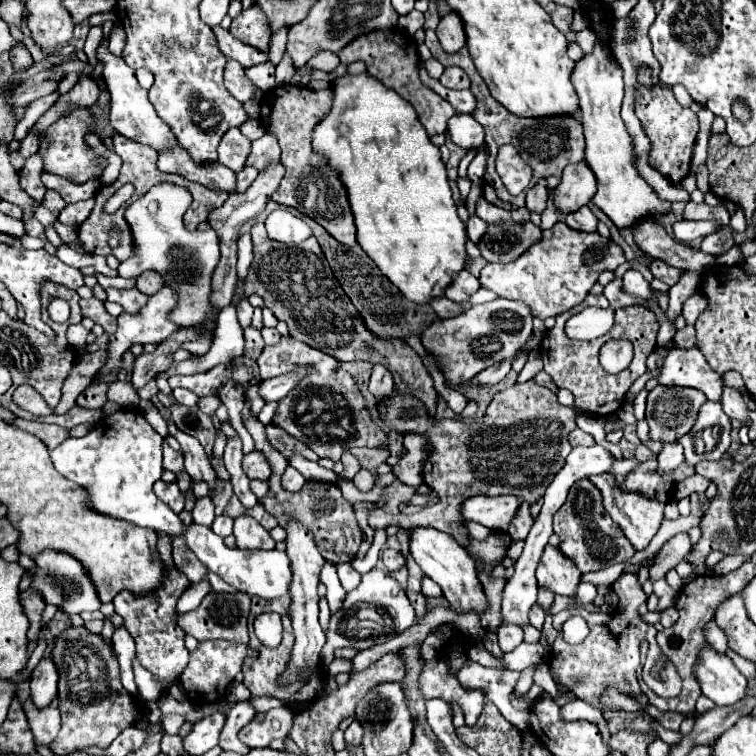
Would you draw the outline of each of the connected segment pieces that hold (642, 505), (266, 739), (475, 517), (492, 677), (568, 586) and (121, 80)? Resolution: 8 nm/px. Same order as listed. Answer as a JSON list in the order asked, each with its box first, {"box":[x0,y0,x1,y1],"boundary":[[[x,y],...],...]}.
[{"box":[590,472,664,550],"boundary":[[[604,472],[604,474],[596,474],[596,476],[590,476],[590,482],[602,492],[602,498],[604,498],[604,508],[608,510],[608,514],[614,518],[614,522],[622,528],[622,532],[626,534],[626,538],[632,542],[632,546],[636,550],[644,550],[650,540],[654,538],[654,534],[658,532],[660,528],[660,522],[664,518],[664,504],[654,500],[654,498],[648,498],[648,496],[642,496],[642,492],[628,492],[628,490],[622,490],[618,480]]]},{"box":[238,708,294,748],"boundary":[[[290,708],[268,710],[264,714],[258,714],[250,724],[246,724],[238,732],[238,738],[248,748],[264,748],[270,746],[272,740],[288,738],[292,722],[294,722],[294,712]]]},{"box":[462,496,520,532],"boundary":[[[472,496],[462,502],[462,516],[472,522],[480,522],[490,530],[506,532],[520,500],[516,496]]]},{"box":[458,662,530,731],"boundary":[[[478,662],[466,664],[458,674],[458,682],[468,690],[482,690],[486,696],[498,706],[501,714],[520,731],[529,729],[530,713],[514,709],[509,699],[510,692],[514,690],[522,672],[500,670],[500,668],[484,668]]]},{"box":[536,544,582,596],"boundary":[[[546,544],[536,570],[538,586],[546,586],[556,594],[572,596],[576,592],[580,576],[582,572],[578,570],[574,560],[566,558],[558,546]]]},{"box":[96,38,174,150],"boundary":[[[102,38],[98,48],[96,48],[96,58],[98,62],[102,62],[104,66],[104,82],[106,88],[112,96],[112,106],[110,106],[110,124],[116,132],[130,136],[134,140],[142,140],[142,144],[150,144],[154,146],[154,150],[162,150],[170,144],[174,144],[174,134],[170,132],[170,128],[166,126],[164,120],[160,120],[160,116],[156,114],[156,110],[152,108],[150,100],[148,100],[148,92],[144,88],[140,88],[134,70],[126,66],[126,62],[120,56],[114,56],[108,50],[108,40]]]}]

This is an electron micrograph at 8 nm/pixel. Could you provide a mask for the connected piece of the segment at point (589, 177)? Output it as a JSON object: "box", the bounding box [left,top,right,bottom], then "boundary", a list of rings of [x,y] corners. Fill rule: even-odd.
{"box":[556,160,596,214],"boundary":[[[586,160],[568,164],[562,174],[562,184],[556,188],[556,206],[568,214],[588,204],[596,194],[596,176]]]}

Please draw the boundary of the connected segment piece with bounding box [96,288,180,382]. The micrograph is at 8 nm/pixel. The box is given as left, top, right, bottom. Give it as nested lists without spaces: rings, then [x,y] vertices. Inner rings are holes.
[[[162,288],[162,290],[158,290],[158,294],[150,296],[150,300],[148,300],[148,304],[142,308],[140,316],[132,316],[132,314],[128,314],[128,312],[122,312],[122,314],[118,316],[118,330],[110,336],[110,346],[108,346],[110,358],[106,360],[106,366],[102,368],[102,374],[98,374],[96,378],[106,380],[106,382],[114,382],[114,380],[116,380],[116,374],[110,372],[110,370],[116,370],[116,368],[120,366],[122,354],[124,354],[134,342],[138,342],[138,344],[160,344],[160,342],[166,340],[172,332],[180,330],[180,326],[170,320],[170,314],[172,314],[172,310],[174,310],[176,304],[178,304],[178,292],[176,292],[174,288]]]

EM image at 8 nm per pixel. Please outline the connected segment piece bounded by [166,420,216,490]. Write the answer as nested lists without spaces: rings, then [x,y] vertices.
[[[168,420],[166,424],[168,424],[168,434],[174,436],[180,442],[180,448],[182,448],[182,454],[184,454],[186,472],[190,474],[190,478],[194,482],[196,480],[206,480],[210,484],[210,490],[212,490],[214,488],[214,480],[216,480],[216,472],[210,466],[210,458],[206,456],[202,444],[194,436],[184,434],[182,430],[178,430],[174,422]]]

